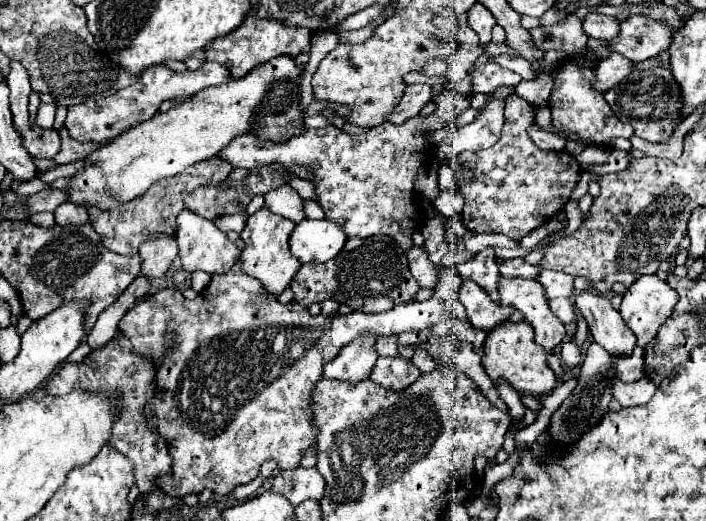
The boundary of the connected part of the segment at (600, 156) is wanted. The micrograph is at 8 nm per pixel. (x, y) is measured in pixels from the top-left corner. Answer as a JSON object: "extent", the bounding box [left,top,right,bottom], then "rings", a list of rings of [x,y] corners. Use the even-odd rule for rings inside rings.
{"extent":[576,146,610,170],"rings":[[[586,146],[586,150],[582,154],[576,156],[576,162],[580,164],[582,170],[594,166],[594,164],[604,164],[608,160],[610,150],[608,148],[600,148],[600,146]]]}

